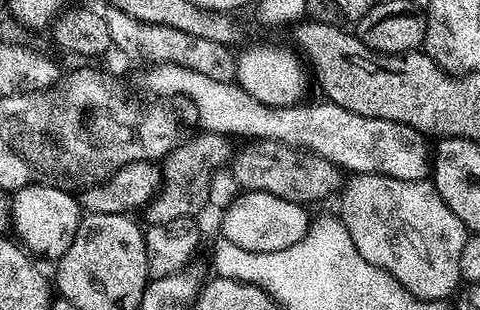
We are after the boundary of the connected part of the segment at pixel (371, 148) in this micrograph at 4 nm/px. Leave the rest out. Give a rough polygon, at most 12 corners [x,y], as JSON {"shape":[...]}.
{"shape":[[181,65],[144,77],[201,130],[277,141],[349,174],[429,176],[425,134],[331,103],[274,107]]}

